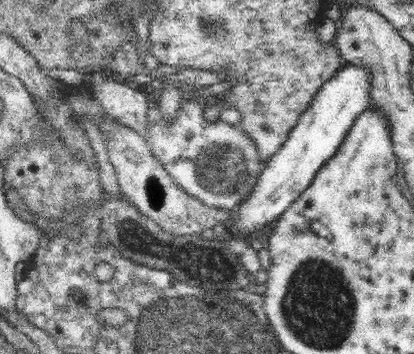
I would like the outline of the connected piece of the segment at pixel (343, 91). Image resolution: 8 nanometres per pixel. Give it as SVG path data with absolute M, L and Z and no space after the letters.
M347 64L345 68L339 68L335 76L331 76L323 86L315 92L313 102L305 108L301 118L297 120L293 132L289 132L287 142L281 146L281 150L267 162L261 180L249 200L245 200L239 208L235 208L231 226L227 228L233 238L243 238L247 232L259 226L275 224L277 218L311 186L317 172L333 160L345 138L349 136L349 130L353 124L357 124L357 118L371 108L371 84L373 72L367 66L355 66Z

